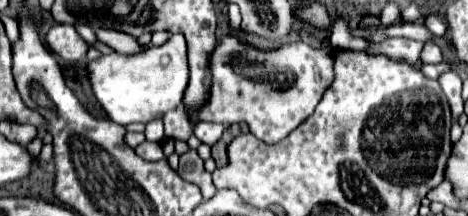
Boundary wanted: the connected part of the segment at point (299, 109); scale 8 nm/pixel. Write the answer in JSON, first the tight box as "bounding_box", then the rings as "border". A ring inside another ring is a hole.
{"bounding_box":[163,32,333,144],"border":[[[231,32],[217,38],[209,70],[211,96],[197,110],[195,122],[185,104],[179,104],[179,110],[163,116],[165,138],[187,140],[199,122],[221,122],[225,126],[247,122],[253,136],[265,144],[277,144],[313,114],[323,92],[333,82],[331,48],[315,50],[303,42],[287,42],[275,50],[261,50]]]}

